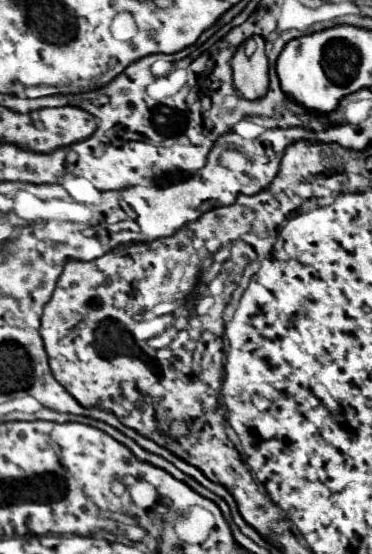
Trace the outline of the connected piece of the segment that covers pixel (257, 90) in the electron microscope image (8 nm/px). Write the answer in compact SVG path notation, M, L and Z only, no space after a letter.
M256 36L256 42L258 48L250 58L244 54L244 44L232 58L234 86L244 98L260 98L268 90L268 56L264 52L266 40Z

